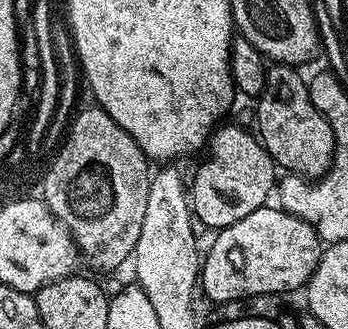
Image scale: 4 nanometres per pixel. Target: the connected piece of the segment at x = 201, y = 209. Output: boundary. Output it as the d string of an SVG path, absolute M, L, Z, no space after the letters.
M241 126L216 127L208 143L209 159L191 178L191 205L196 221L202 227L210 226L218 232L226 226L235 224L260 206L270 201L269 193L274 193L279 182L277 166L269 155L269 150L253 134L248 134Z

